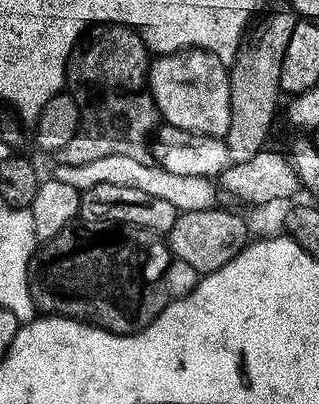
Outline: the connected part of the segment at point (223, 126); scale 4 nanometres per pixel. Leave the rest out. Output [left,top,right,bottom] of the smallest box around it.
[149,50,231,139]

